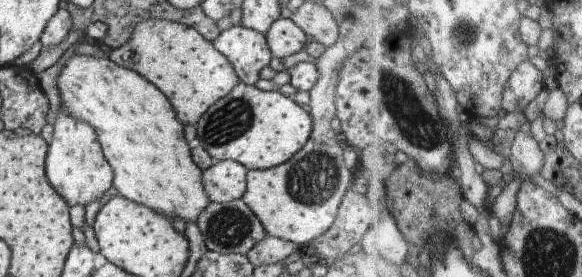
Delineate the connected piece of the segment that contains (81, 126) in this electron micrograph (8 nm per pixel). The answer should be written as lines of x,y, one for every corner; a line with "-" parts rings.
62,105
55,117
54,133
45,160
46,178
69,207
87,206
113,187
113,170
104,158
96,131
85,120
78,121

